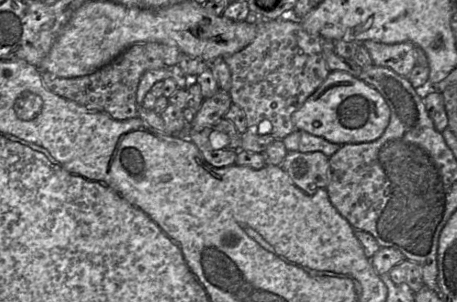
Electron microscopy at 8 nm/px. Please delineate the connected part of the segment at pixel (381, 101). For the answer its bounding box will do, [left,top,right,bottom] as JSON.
[292,71,390,144]

